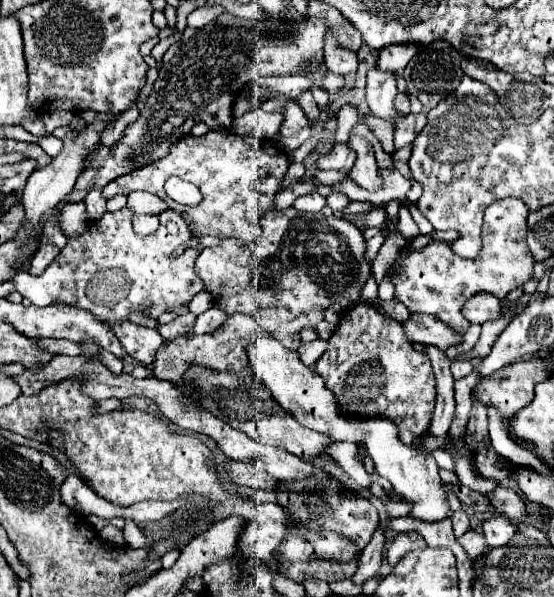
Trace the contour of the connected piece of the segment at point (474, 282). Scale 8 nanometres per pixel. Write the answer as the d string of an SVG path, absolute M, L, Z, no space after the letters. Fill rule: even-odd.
M502 198L490 204L484 214L482 252L474 260L460 258L452 252L450 244L436 240L430 240L422 250L402 248L390 268L396 300L402 302L410 312L430 314L464 334L470 322L462 316L462 304L466 304L470 296L484 291L503 300L510 290L520 288L530 278L536 260L526 244L526 218L526 204L518 198Z

